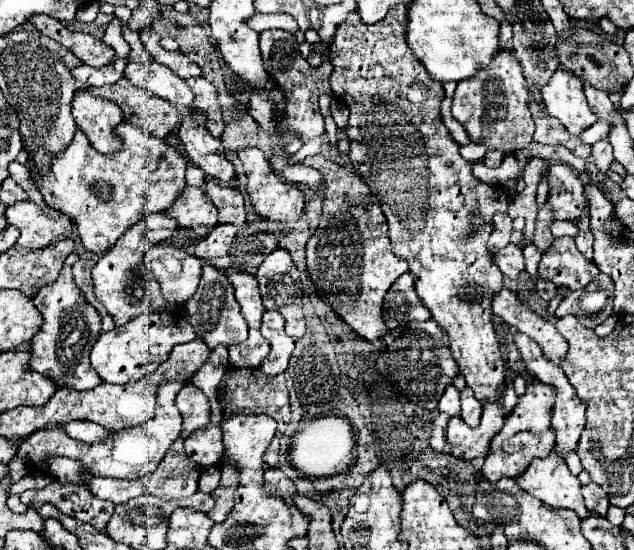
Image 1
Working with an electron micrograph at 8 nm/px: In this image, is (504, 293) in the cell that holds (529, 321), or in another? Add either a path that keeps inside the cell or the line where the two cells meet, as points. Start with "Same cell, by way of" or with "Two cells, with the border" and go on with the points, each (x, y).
Same cell, by way of (519, 308)

